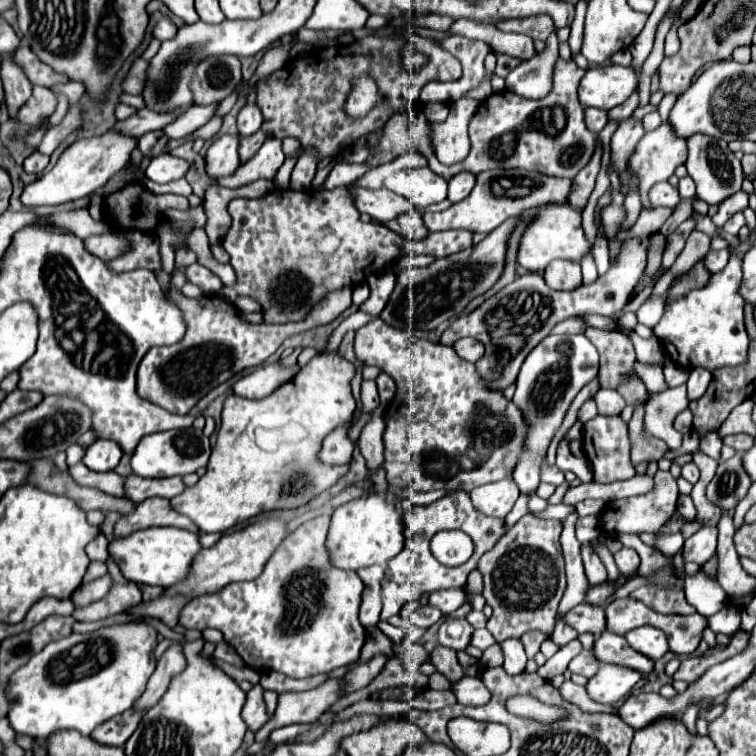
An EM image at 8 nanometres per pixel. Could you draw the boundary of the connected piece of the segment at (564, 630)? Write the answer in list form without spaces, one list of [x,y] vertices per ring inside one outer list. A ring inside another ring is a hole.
[[[558,621],[556,623],[556,629],[554,629],[554,633],[552,633],[552,641],[558,645],[558,647],[562,647],[564,643],[568,643],[568,641],[572,641],[572,639],[576,639],[578,637],[578,633],[572,629],[572,627],[568,627],[568,625],[564,625],[562,621]]]

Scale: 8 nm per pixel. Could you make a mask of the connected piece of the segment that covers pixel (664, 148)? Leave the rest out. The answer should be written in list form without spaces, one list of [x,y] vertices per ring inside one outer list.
[[[662,123],[656,131],[652,133],[646,133],[642,137],[642,141],[638,143],[634,155],[630,157],[630,163],[628,163],[628,169],[620,175],[620,181],[622,181],[622,191],[628,193],[628,177],[630,173],[636,173],[640,177],[640,193],[642,193],[642,205],[644,207],[650,207],[648,199],[646,199],[646,193],[648,189],[658,183],[658,181],[666,181],[670,179],[670,175],[674,173],[674,169],[678,165],[682,165],[686,161],[686,155],[688,155],[688,149],[686,149],[686,139],[680,137],[674,127],[670,123]]]

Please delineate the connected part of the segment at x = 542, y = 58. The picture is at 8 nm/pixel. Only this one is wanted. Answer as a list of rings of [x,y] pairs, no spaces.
[[[552,33],[542,53],[536,53],[534,57],[522,61],[516,69],[510,71],[510,75],[506,77],[506,89],[528,99],[546,97],[552,91],[554,65],[558,61],[556,57],[558,57],[558,39],[556,33]]]

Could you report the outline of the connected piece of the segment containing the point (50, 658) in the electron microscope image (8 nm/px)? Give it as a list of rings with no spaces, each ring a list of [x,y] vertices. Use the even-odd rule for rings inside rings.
[[[116,623],[100,627],[92,633],[72,633],[64,639],[48,643],[40,653],[32,655],[26,665],[16,669],[6,687],[6,699],[10,703],[8,721],[16,733],[46,739],[62,729],[76,729],[82,735],[90,735],[98,725],[130,709],[144,693],[150,675],[154,673],[156,659],[154,649],[158,643],[158,631],[140,623]]]

